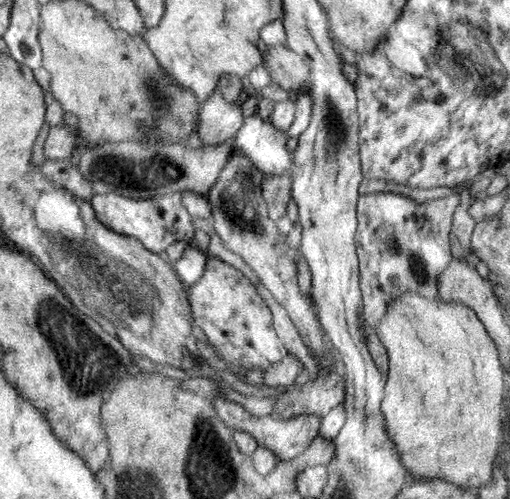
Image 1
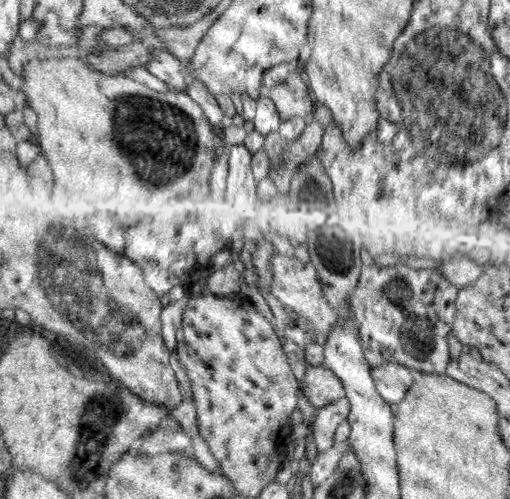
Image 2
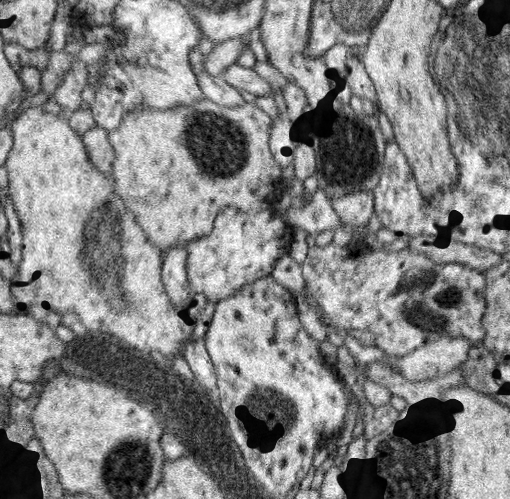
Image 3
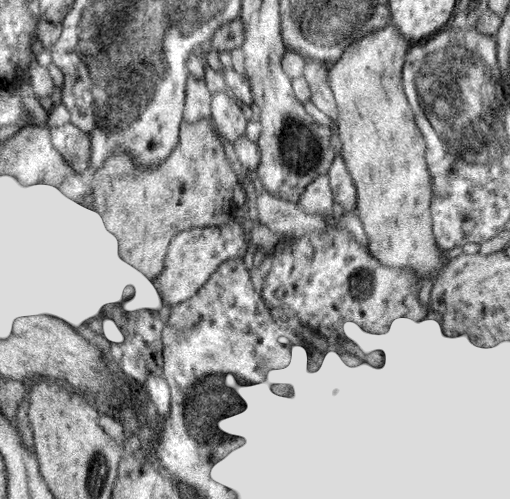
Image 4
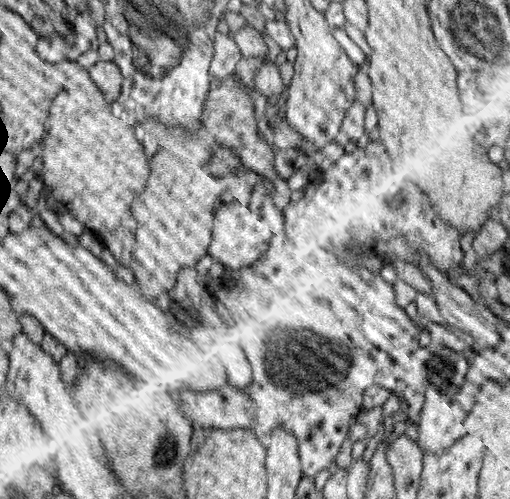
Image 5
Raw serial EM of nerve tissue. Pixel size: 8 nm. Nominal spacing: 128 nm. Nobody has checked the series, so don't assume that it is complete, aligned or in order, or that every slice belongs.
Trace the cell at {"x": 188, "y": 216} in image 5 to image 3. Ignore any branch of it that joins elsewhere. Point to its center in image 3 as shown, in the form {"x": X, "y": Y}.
{"x": 186, "y": 161}

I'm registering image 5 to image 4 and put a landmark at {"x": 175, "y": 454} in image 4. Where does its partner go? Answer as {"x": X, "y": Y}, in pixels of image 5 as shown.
{"x": 258, "y": 412}

